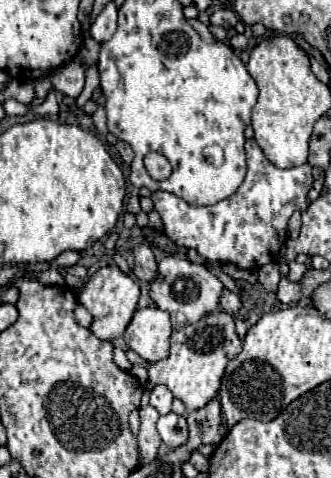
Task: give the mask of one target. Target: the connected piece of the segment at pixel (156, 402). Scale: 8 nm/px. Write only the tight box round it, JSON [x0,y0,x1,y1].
[151,386,173,416]

